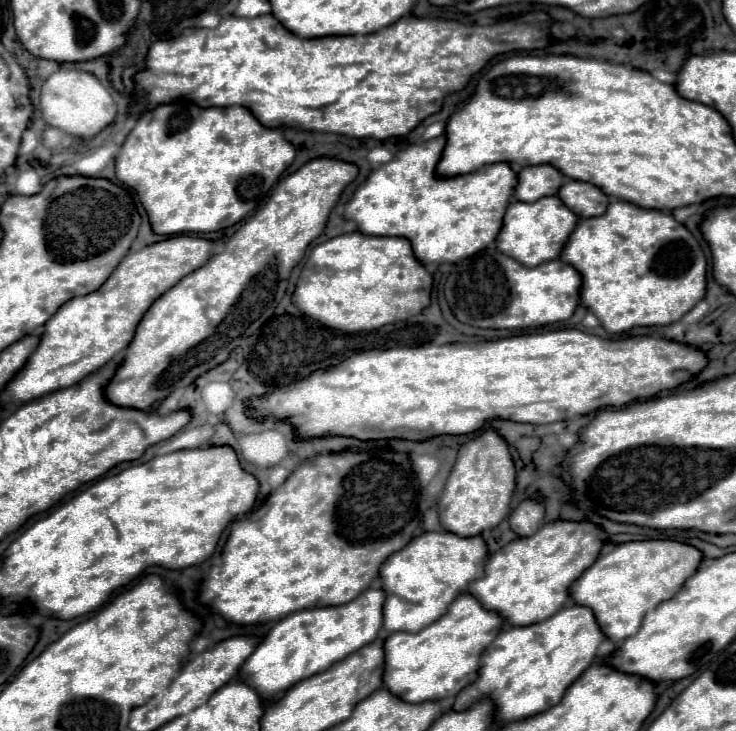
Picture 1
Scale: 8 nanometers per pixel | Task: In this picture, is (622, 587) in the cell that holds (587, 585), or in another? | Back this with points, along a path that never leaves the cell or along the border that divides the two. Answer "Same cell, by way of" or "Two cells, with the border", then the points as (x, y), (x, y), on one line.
Same cell, by way of (605, 583)

